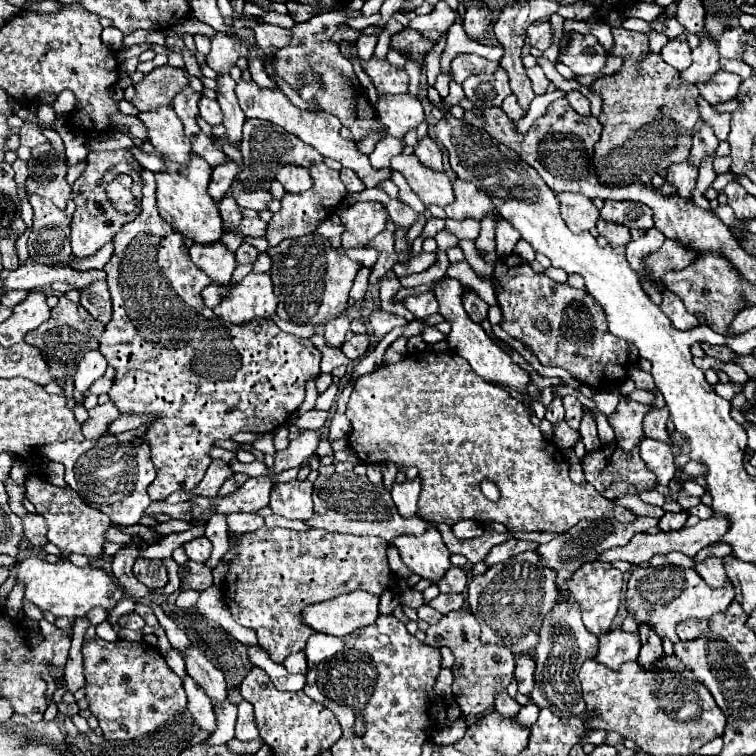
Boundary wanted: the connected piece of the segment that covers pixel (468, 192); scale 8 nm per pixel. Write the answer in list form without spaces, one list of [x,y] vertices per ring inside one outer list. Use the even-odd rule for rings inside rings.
[[[455,180],[453,190],[455,190],[455,202],[451,202],[445,208],[445,214],[455,220],[463,220],[467,216],[483,220],[483,216],[495,208],[491,204],[491,198],[467,180]]]

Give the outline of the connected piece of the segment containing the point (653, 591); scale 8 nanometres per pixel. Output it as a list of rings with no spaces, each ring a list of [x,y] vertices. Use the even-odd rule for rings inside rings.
[[[665,564],[659,568],[635,566],[627,582],[627,610],[635,614],[639,624],[651,622],[655,632],[659,632],[661,638],[669,638],[671,642],[679,640],[675,632],[679,620],[685,618],[709,620],[711,614],[725,610],[733,602],[733,598],[735,598],[735,588],[731,580],[727,580],[721,588],[711,588],[693,568],[681,568],[673,564]]]

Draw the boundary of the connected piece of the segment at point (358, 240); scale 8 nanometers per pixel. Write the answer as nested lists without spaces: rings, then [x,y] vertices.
[[[357,202],[353,206],[343,208],[343,224],[347,228],[343,232],[343,248],[363,248],[371,238],[383,232],[385,222],[387,222],[387,212],[379,202]]]

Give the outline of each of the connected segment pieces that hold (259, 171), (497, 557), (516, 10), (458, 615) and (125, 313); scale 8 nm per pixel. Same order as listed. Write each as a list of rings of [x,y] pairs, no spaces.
[[[247,120],[245,122],[239,150],[241,150],[243,160],[247,164],[239,172],[239,178],[243,182],[247,182],[249,186],[255,186],[255,188],[265,188],[265,184],[269,184],[269,180],[273,180],[275,170],[279,170],[281,166],[295,164],[295,166],[311,168],[313,164],[323,162],[323,156],[315,148],[311,148],[309,144],[305,144],[299,138],[291,136],[289,132],[283,132],[283,128],[279,128],[279,126],[275,126],[267,120]]]
[[[507,540],[507,542],[503,542],[503,544],[493,546],[491,552],[487,554],[487,558],[485,558],[483,562],[489,564],[489,566],[493,566],[493,564],[497,564],[497,562],[503,562],[503,560],[507,560],[507,558],[511,558],[511,556],[523,552],[523,550],[537,550],[537,548],[539,548],[539,544],[535,544],[535,542]]]
[[[511,2],[507,4],[499,20],[495,22],[495,36],[505,48],[505,56],[501,58],[501,68],[507,70],[511,78],[511,90],[517,96],[523,110],[529,108],[531,100],[535,98],[531,82],[525,74],[525,66],[521,62],[521,48],[525,42],[525,30],[529,26],[529,4],[527,2]]]
[[[459,608],[455,612],[449,612],[439,624],[429,626],[425,644],[433,648],[447,646],[451,648],[455,656],[453,664],[453,696],[457,704],[461,706],[461,712],[465,716],[483,716],[493,710],[495,692],[499,688],[507,688],[513,680],[513,668],[515,668],[515,654],[509,648],[497,646],[497,644],[483,644],[479,640],[479,622],[467,608]]]
[[[137,168],[137,170],[141,172],[141,186],[143,186],[141,188],[141,212],[137,214],[137,218],[133,222],[123,224],[123,228],[113,236],[113,256],[103,268],[107,274],[107,284],[109,284],[109,292],[113,298],[113,318],[109,324],[105,324],[103,336],[99,336],[99,350],[109,360],[109,364],[117,370],[113,386],[109,390],[109,398],[115,402],[119,412],[135,412],[135,414],[155,412],[155,414],[159,414],[159,418],[155,422],[151,422],[149,432],[143,436],[143,440],[147,440],[151,444],[151,460],[157,470],[157,480],[149,486],[149,496],[151,496],[151,500],[165,500],[175,490],[179,490],[179,488],[193,490],[201,482],[207,466],[211,464],[209,450],[213,448],[215,440],[227,440],[235,432],[265,434],[265,432],[273,432],[281,424],[285,424],[291,418],[291,414],[305,400],[305,382],[319,378],[321,352],[313,346],[311,340],[297,338],[297,336],[291,336],[291,334],[279,330],[279,326],[273,320],[251,320],[251,324],[229,324],[229,322],[219,320],[219,316],[215,316],[213,310],[209,310],[201,300],[201,290],[211,284],[211,278],[191,262],[187,246],[185,246],[185,238],[171,224],[167,224],[155,208],[155,174],[145,168]]]

